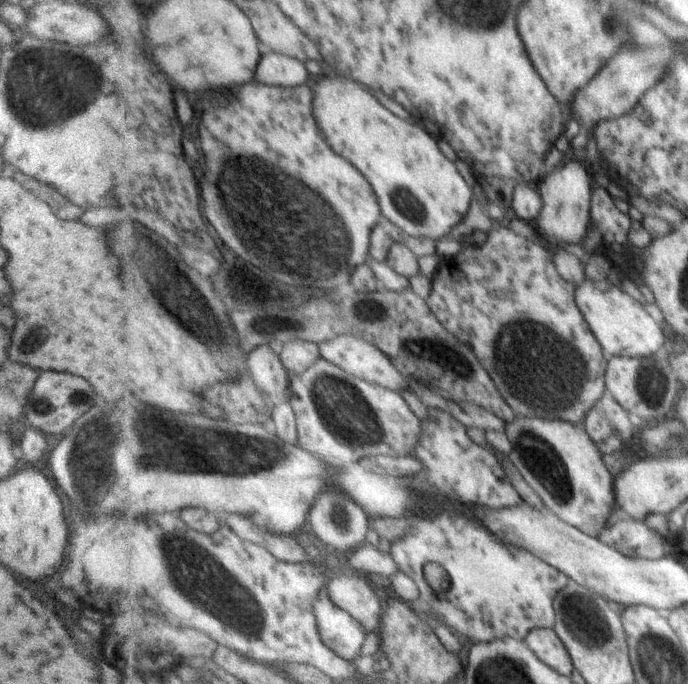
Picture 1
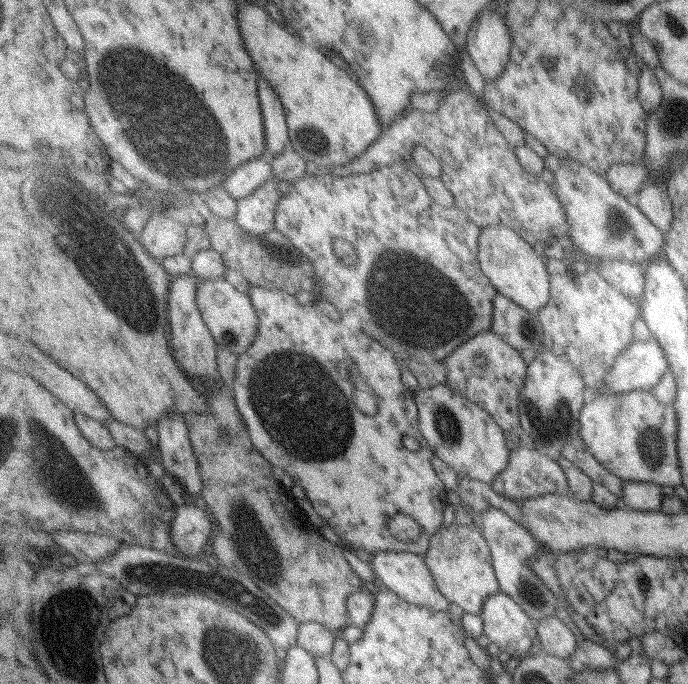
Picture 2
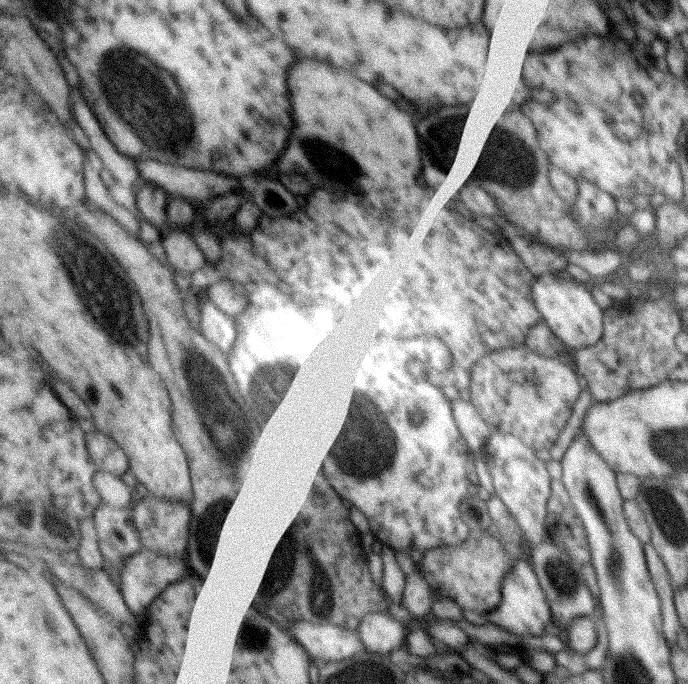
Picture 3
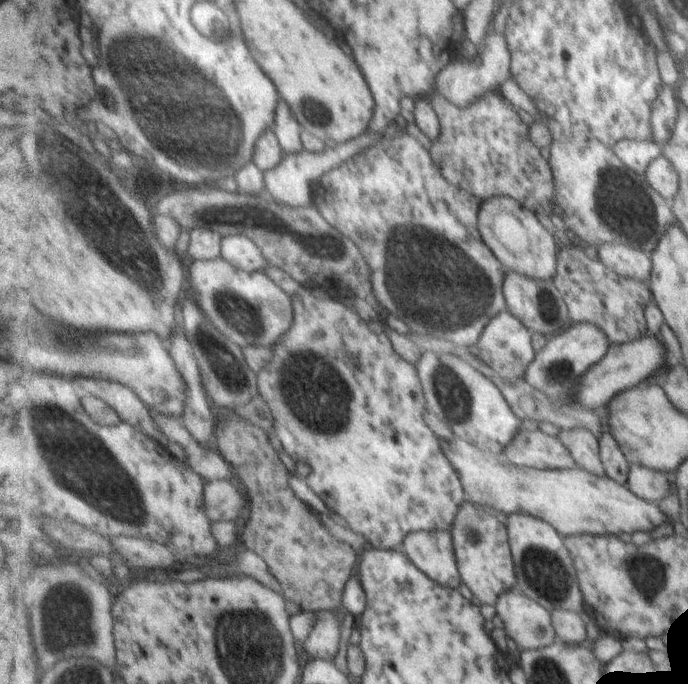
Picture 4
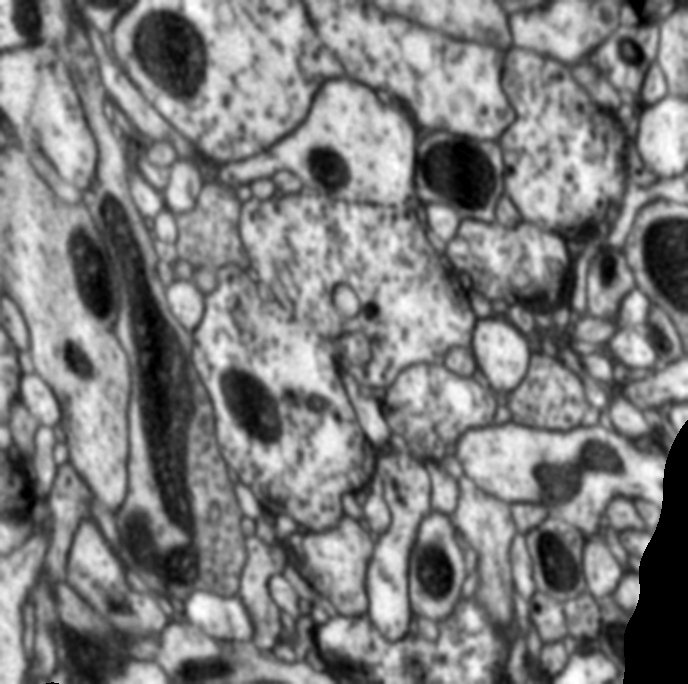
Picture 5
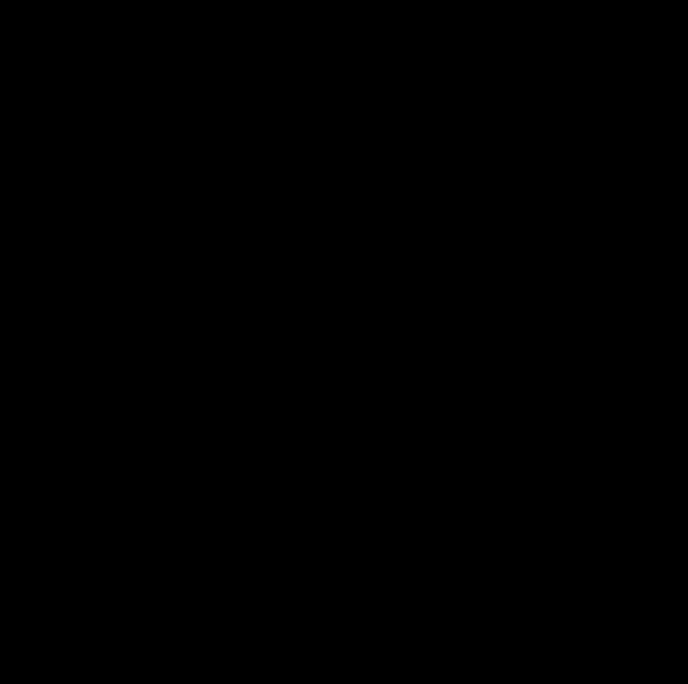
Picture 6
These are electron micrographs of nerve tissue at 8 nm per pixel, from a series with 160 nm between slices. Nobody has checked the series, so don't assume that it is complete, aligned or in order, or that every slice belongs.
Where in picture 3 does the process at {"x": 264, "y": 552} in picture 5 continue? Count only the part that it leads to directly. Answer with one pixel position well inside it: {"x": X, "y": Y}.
{"x": 380, "y": 634}

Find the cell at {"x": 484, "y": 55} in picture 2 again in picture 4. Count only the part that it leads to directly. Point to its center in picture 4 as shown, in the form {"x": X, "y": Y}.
{"x": 462, "y": 84}

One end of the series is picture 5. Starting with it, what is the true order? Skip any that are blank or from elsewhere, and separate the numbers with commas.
5, 3, 2, 4, 1

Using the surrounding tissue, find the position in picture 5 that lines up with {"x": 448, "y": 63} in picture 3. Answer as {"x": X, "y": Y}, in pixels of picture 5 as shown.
{"x": 452, "y": 86}

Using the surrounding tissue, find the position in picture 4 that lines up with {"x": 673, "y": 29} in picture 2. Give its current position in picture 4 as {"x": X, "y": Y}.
{"x": 677, "y": 7}

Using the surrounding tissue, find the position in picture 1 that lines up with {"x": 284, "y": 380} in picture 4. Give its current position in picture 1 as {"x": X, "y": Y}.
{"x": 387, "y": 478}

